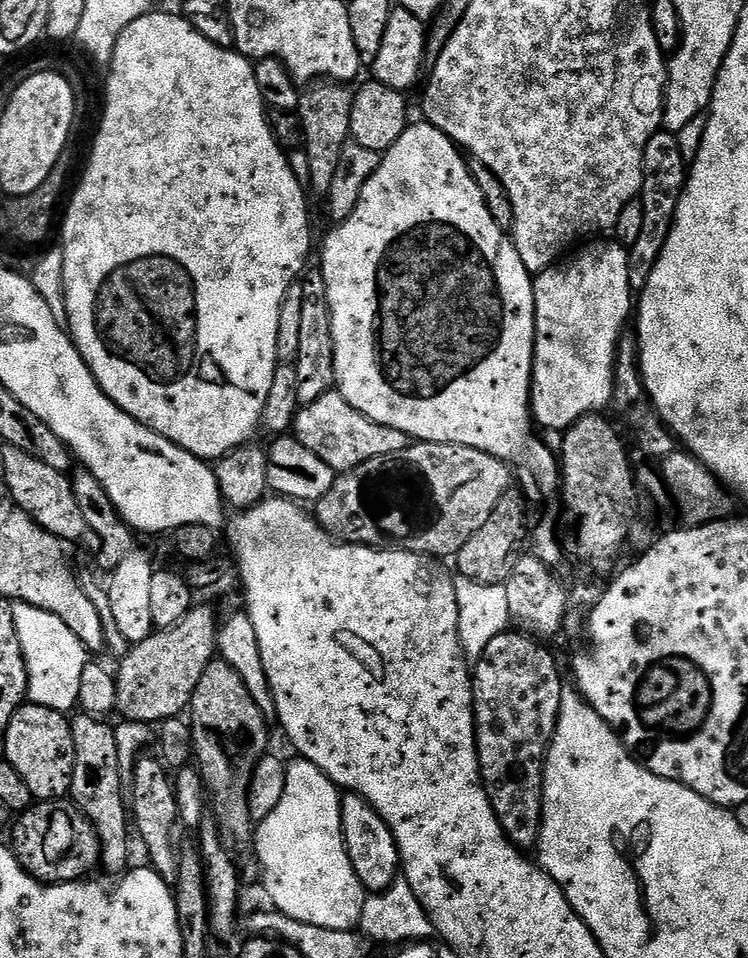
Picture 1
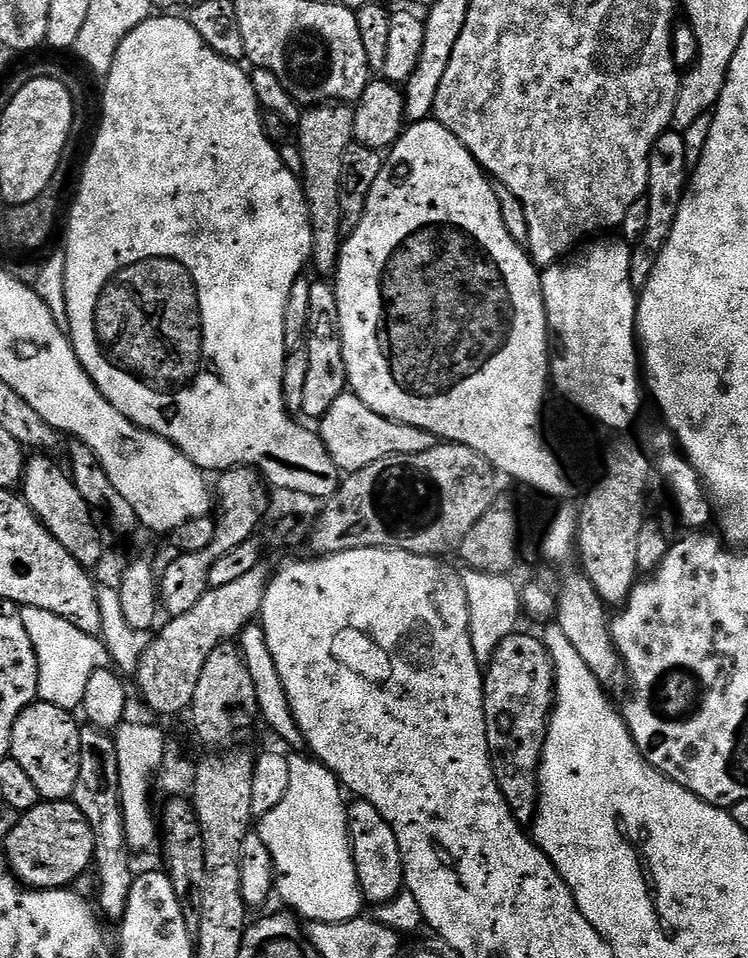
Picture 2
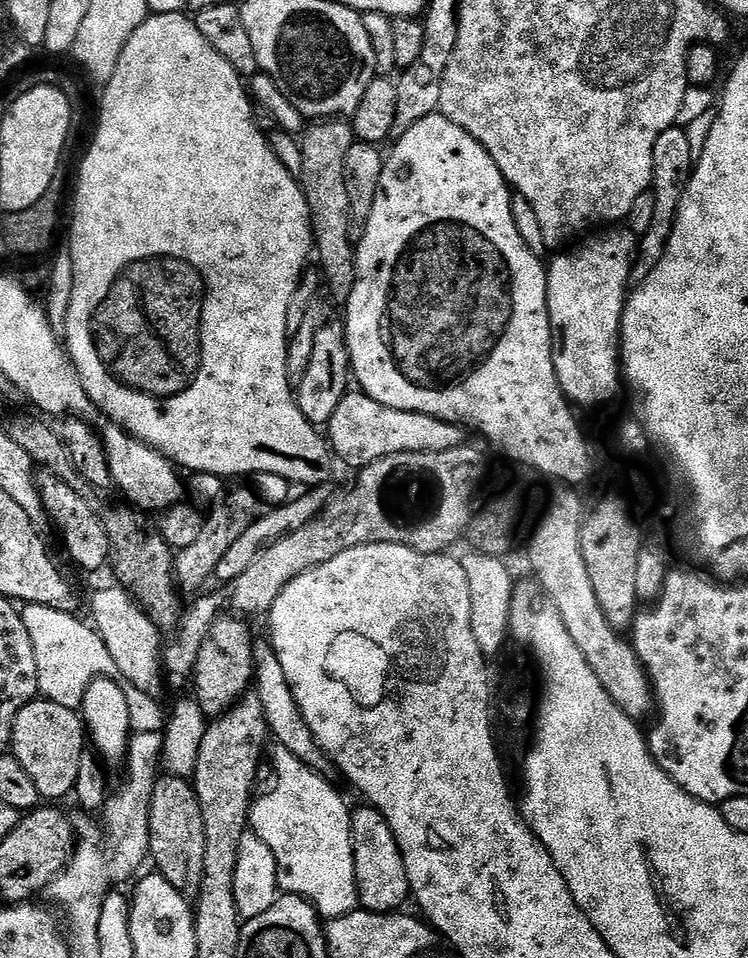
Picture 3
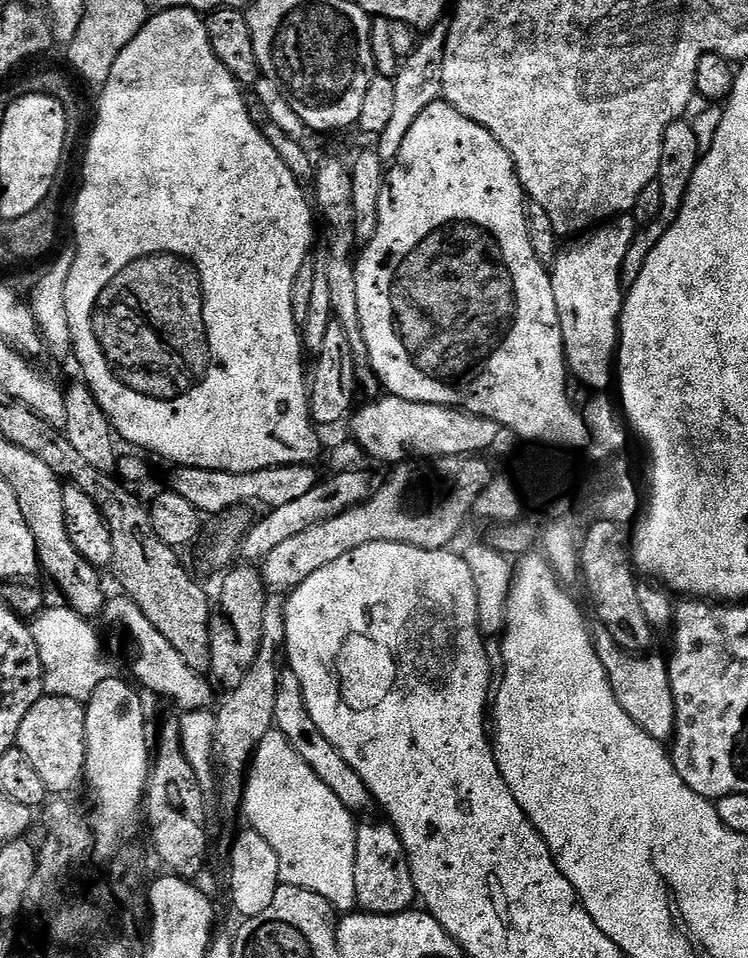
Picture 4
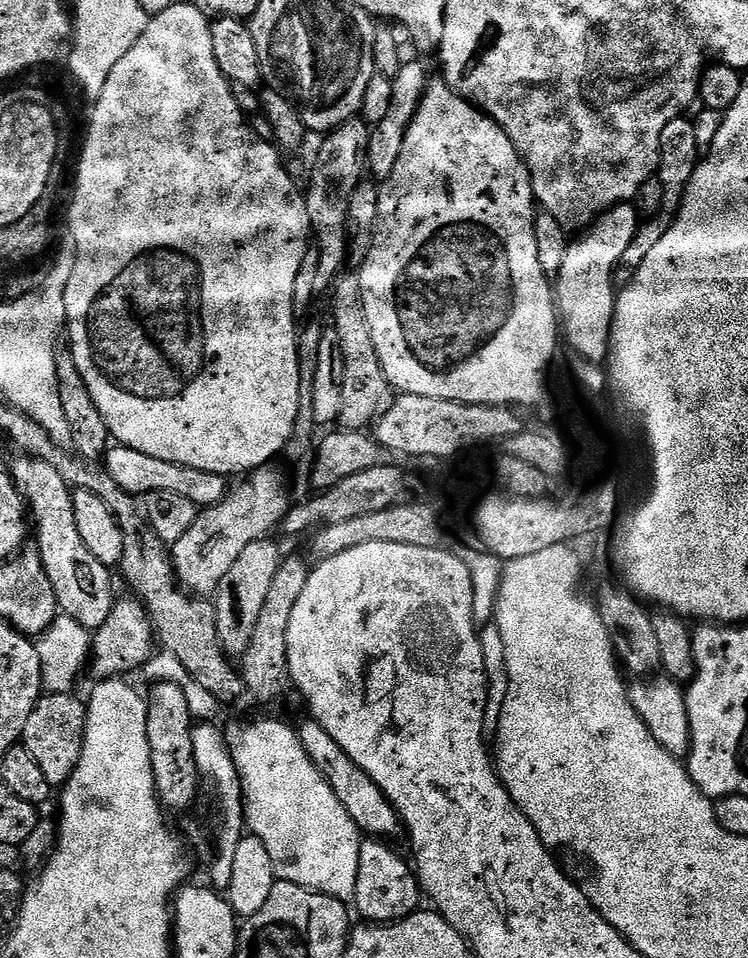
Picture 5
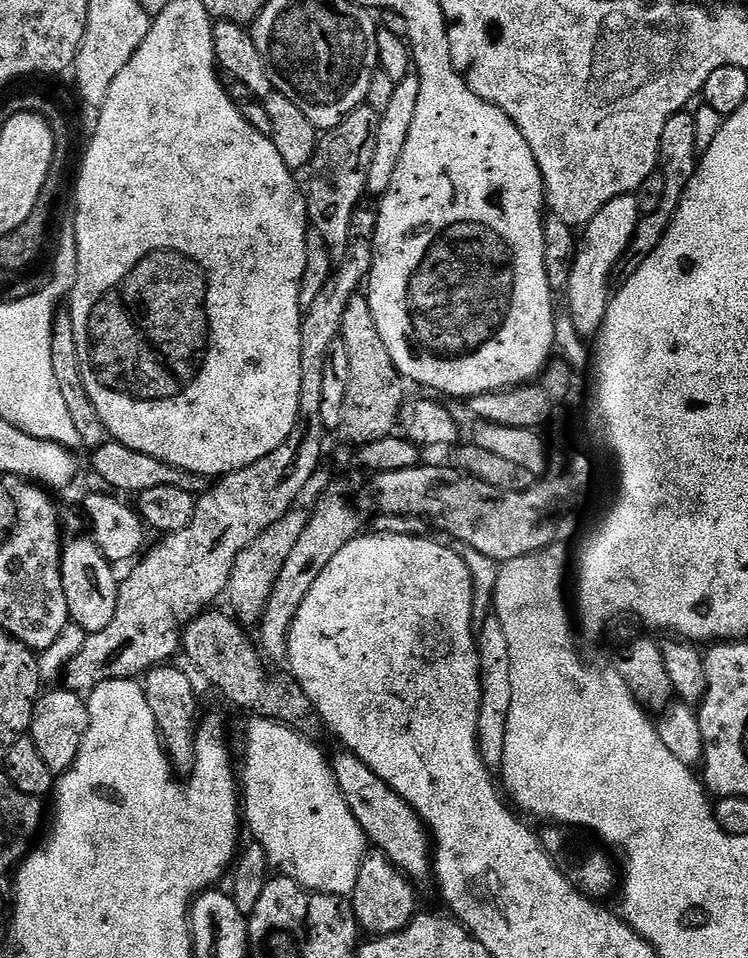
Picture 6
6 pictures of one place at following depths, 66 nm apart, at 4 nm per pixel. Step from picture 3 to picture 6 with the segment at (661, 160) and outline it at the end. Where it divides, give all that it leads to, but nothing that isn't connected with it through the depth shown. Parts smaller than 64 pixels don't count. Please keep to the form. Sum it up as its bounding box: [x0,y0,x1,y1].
[611,110,698,285]

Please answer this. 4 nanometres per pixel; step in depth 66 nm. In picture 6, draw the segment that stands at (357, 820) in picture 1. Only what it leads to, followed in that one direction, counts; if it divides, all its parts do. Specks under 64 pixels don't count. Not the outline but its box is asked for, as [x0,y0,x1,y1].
[350,851,418,938]

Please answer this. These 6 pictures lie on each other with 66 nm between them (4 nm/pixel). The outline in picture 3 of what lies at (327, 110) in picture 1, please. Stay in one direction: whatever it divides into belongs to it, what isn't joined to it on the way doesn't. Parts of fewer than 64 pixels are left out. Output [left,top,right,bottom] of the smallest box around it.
[298,118,356,302]

